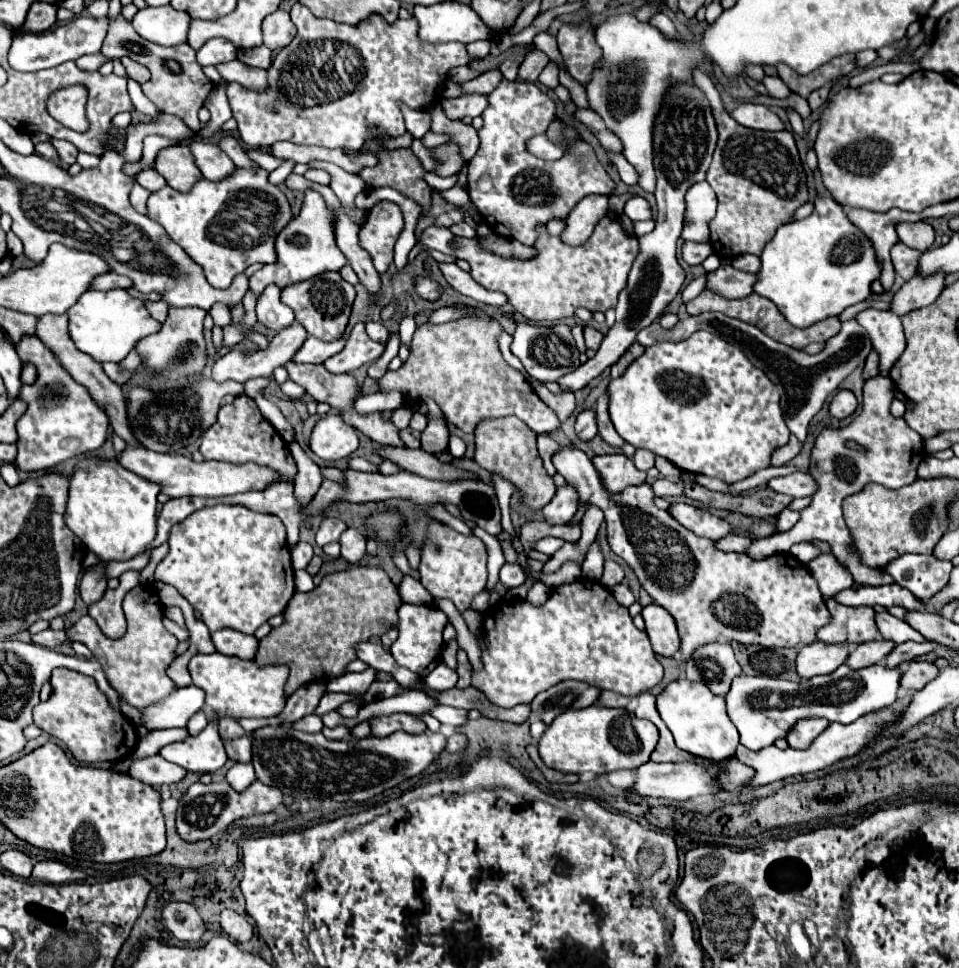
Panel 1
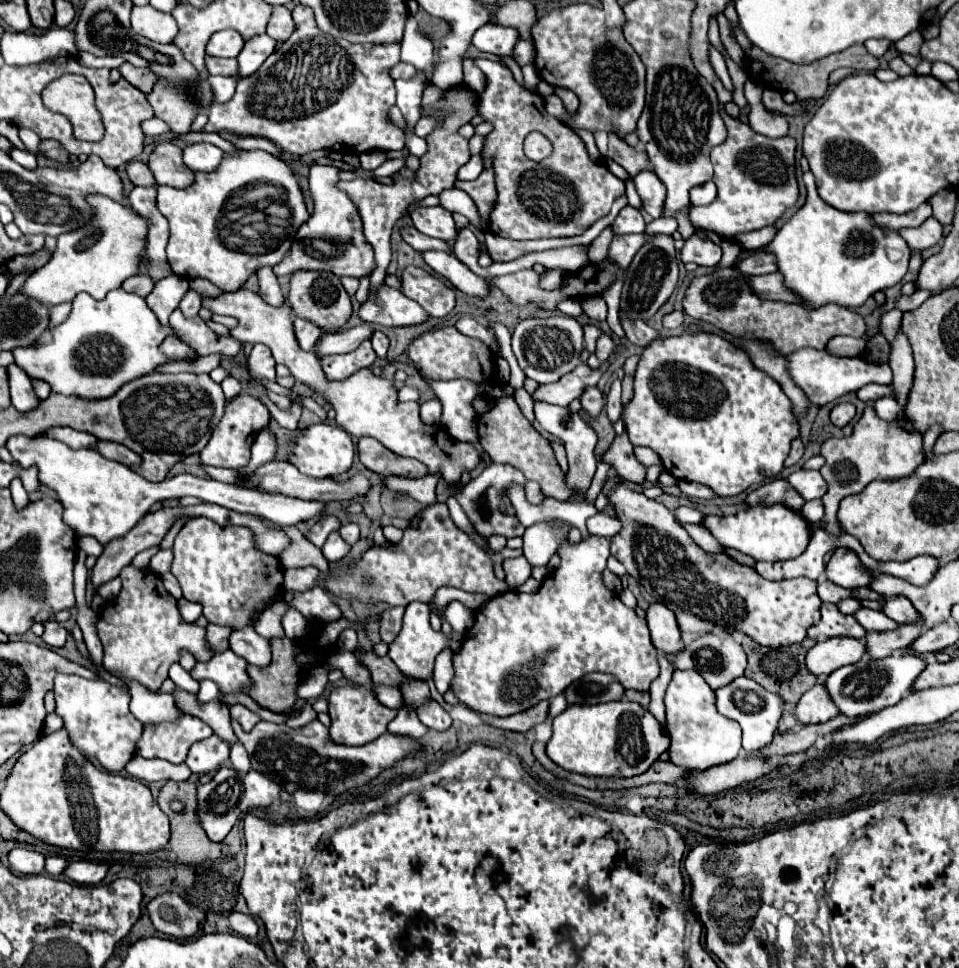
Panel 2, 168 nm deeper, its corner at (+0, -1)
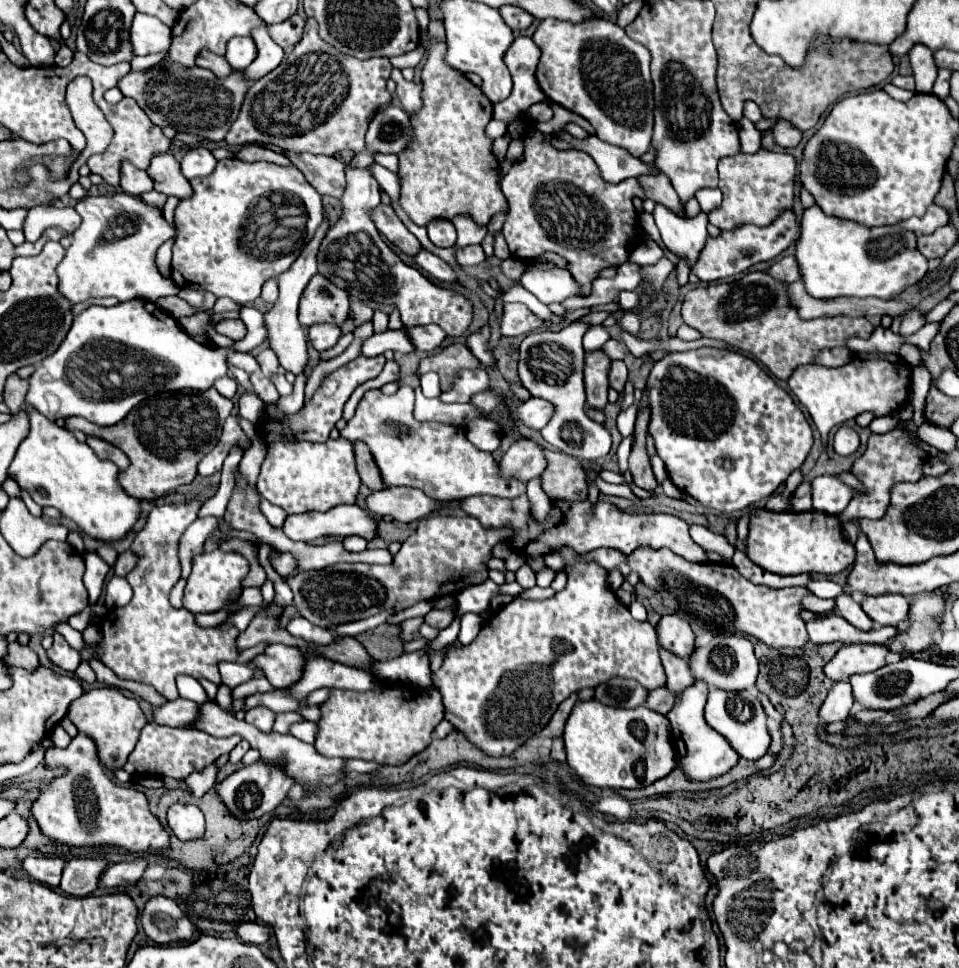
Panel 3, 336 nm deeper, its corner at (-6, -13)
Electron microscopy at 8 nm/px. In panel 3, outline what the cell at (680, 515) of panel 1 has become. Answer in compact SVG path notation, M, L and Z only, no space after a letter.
M752 508L748 538L744 540L746 556L760 568L792 576L802 572L822 572L836 574L848 568L854 562L854 546L848 544L842 536L840 522L834 516L822 512L770 512L766 508Z

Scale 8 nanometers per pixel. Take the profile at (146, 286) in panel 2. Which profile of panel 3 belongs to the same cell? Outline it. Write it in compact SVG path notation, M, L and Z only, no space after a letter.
M164 296L162 300L154 300L154 304L174 318L196 314L196 310L190 304L186 304L186 300L182 300L180 296Z

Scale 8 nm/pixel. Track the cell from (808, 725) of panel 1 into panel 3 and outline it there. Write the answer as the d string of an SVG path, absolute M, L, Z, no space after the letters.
M836 682L832 686L832 692L826 696L822 708L820 708L820 722L822 724L832 724L846 720L850 714L854 700L852 700L852 688L848 682Z

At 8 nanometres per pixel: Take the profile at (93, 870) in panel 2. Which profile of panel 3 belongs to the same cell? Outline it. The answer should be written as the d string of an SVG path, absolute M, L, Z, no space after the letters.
M132 860L132 862L120 862L120 864L112 864L108 866L102 876L100 876L100 886L106 888L116 888L116 886L128 886L134 884L136 880L142 878L146 870L146 862L144 860Z

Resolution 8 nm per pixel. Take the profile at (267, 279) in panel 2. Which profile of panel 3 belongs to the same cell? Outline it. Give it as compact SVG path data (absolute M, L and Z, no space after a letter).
M268 280L262 286L262 300L270 302L270 304L274 304L278 300L278 282L276 280Z

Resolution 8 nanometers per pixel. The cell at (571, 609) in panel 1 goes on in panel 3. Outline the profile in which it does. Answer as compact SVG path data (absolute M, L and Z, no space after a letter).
M558 548L556 554L566 562L568 584L562 592L540 602L512 600L484 622L472 644L458 644L456 650L446 656L440 670L432 674L434 686L444 698L444 718L490 756L510 754L536 736L548 724L558 704L582 688L596 688L614 676L638 680L646 690L666 684L654 626L650 622L636 622L630 616L628 608L608 586L608 570L598 568L594 560L580 560L580 554L570 552L570 548Z

